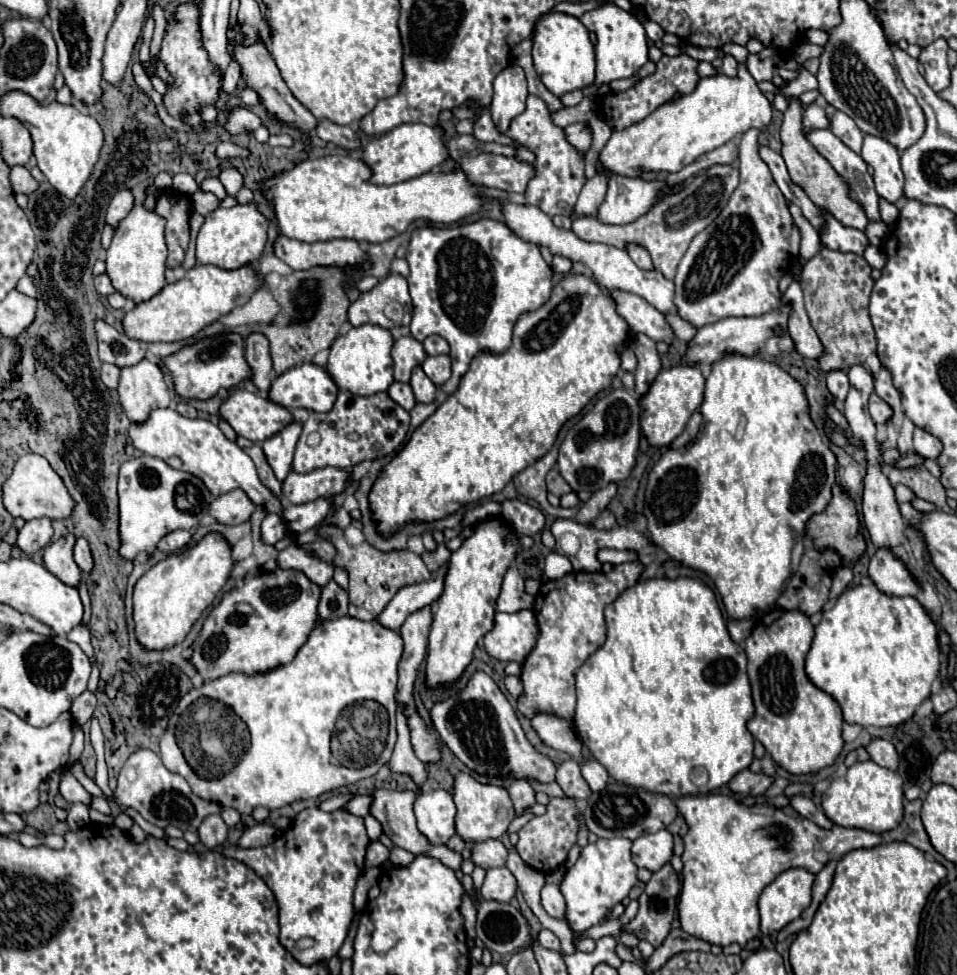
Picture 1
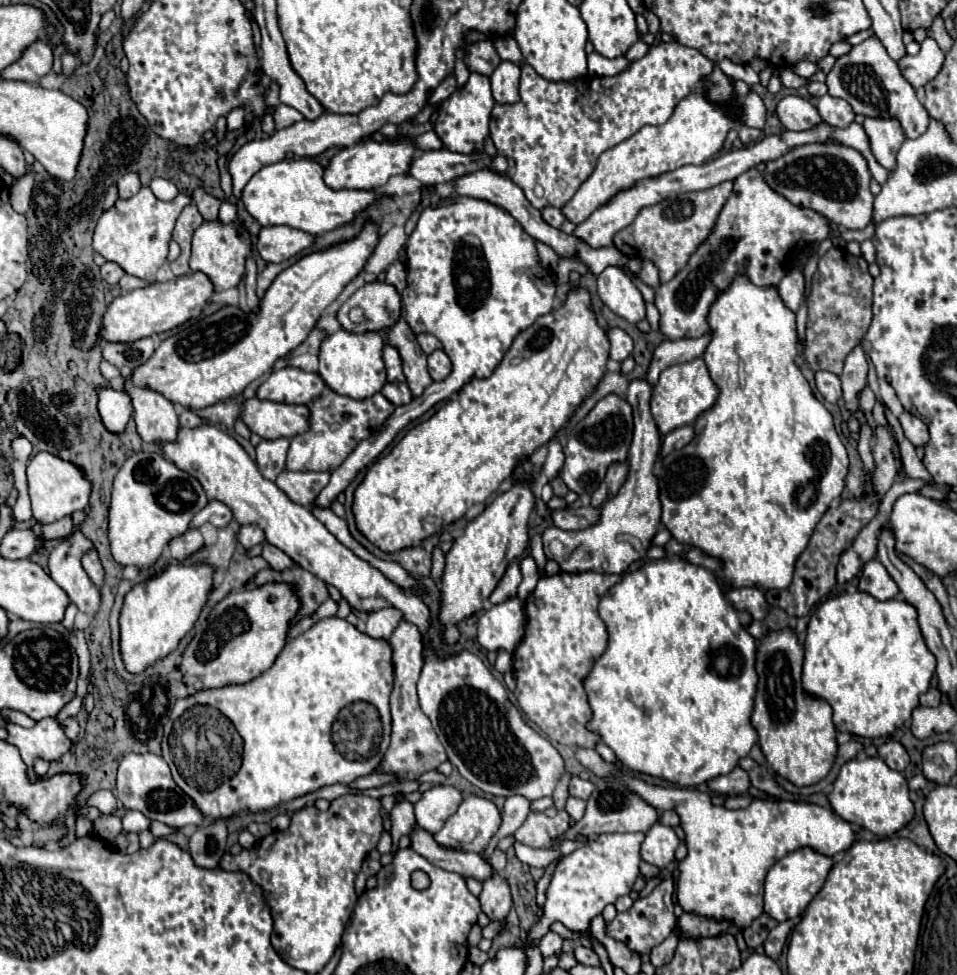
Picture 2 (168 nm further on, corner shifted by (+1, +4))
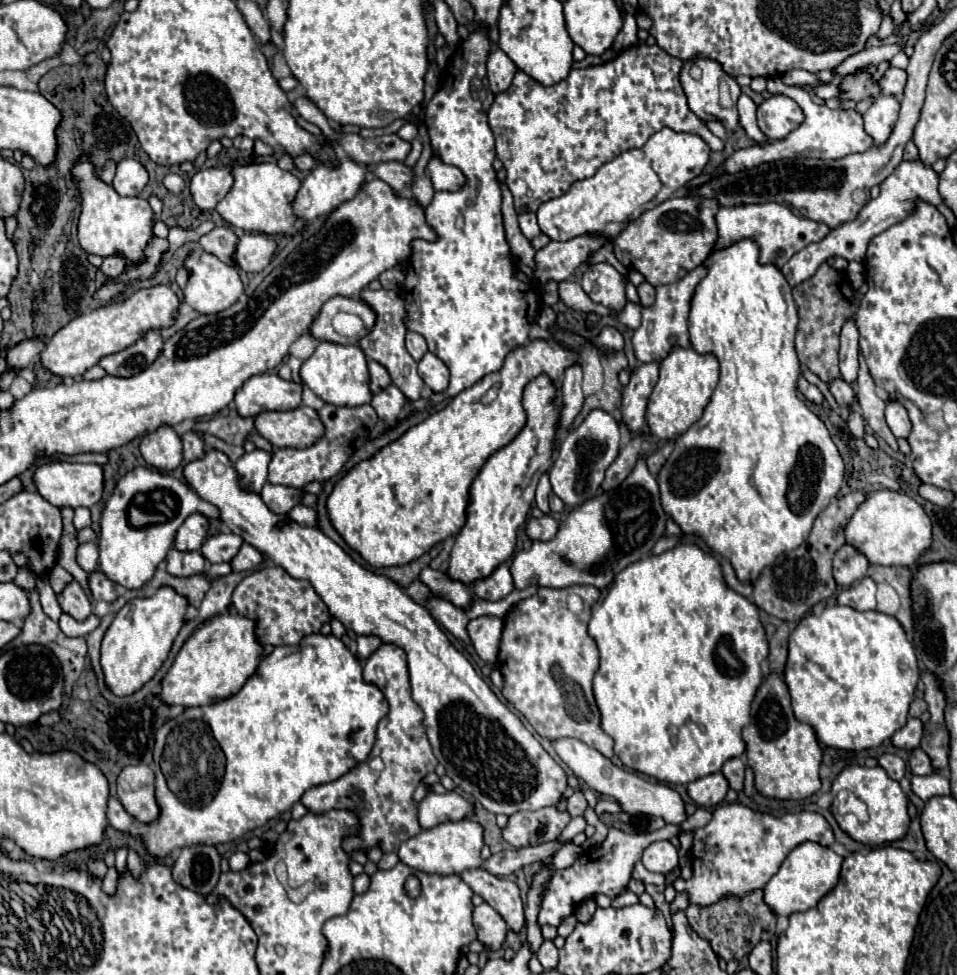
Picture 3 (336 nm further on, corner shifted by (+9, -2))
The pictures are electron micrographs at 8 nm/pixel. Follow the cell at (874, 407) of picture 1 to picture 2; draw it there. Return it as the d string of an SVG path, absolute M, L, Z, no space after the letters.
M864 387L864 391L860 393L860 407L870 413L874 409L874 405L876 405L876 395L872 393L870 387Z

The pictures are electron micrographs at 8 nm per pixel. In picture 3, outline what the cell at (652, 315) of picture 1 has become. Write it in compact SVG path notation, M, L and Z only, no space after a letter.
M594 263L584 271L582 289L596 303L602 303L614 311L626 305L624 279L610 263Z

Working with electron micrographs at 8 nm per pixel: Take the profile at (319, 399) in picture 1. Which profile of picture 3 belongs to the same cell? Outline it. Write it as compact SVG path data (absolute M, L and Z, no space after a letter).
M276 373L250 377L234 397L240 417L256 417L264 411L290 411L300 405L302 385L284 381Z

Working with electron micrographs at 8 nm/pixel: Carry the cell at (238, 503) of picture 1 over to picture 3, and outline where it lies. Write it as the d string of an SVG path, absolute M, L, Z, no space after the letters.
M192 513L178 529L176 539L174 539L174 549L178 551L198 551L200 545L206 539L208 531L208 521L200 513Z

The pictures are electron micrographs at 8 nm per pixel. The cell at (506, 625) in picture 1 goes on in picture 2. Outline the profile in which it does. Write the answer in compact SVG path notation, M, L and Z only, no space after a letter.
M508 599L504 603L492 605L486 609L480 619L478 619L478 643L488 649L488 651L508 651L512 653L518 645L520 639L524 639L524 627L526 627L526 615L524 615L524 601L522 599Z

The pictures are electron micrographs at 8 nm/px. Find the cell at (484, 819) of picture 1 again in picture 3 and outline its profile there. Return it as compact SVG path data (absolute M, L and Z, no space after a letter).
M470 819L440 823L432 829L426 829L400 845L400 861L410 869L424 871L430 875L458 875L466 869L476 869L482 865L482 827Z

